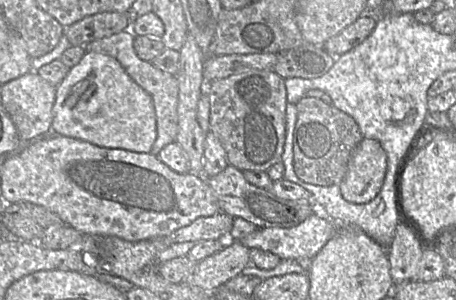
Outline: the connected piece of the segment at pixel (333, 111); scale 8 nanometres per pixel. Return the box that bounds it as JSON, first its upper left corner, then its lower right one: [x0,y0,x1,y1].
[293,97,364,187]

